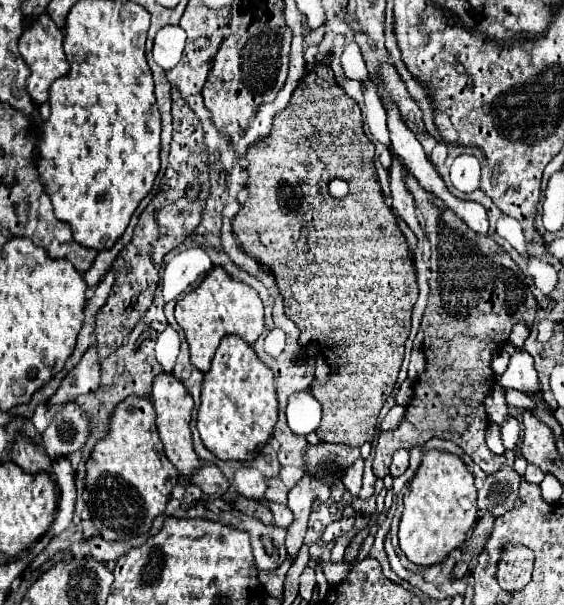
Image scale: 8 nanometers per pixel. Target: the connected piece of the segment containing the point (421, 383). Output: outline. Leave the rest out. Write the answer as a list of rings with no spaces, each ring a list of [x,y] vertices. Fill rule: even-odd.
[[[405,173],[405,185],[423,215],[431,245],[429,301],[421,321],[421,329],[425,331],[423,353],[427,367],[413,385],[413,397],[399,427],[379,433],[373,473],[377,479],[383,479],[389,475],[395,451],[411,451],[413,447],[423,447],[431,437],[441,437],[457,443],[487,475],[491,475],[499,471],[507,459],[491,453],[485,445],[489,419],[483,399],[495,379],[489,363],[493,353],[507,341],[515,323],[523,321],[527,327],[533,325],[537,299],[529,291],[523,271],[503,247],[499,247],[489,235],[469,231],[465,221],[445,207],[439,197],[425,191],[411,173]]]

